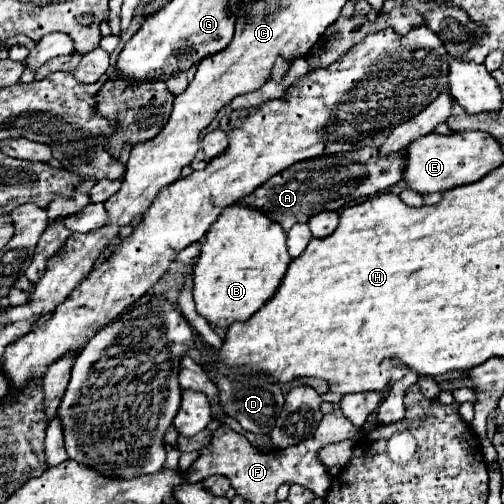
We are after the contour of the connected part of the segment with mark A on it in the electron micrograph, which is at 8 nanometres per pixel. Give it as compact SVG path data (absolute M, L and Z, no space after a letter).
M358 148L336 156L318 156L296 162L284 172L272 176L268 182L258 186L250 196L242 198L240 204L254 206L278 222L284 230L290 230L296 222L308 222L310 216L324 210L338 210L346 202L360 196L374 196L396 182L404 170L402 154L380 156L378 148Z

